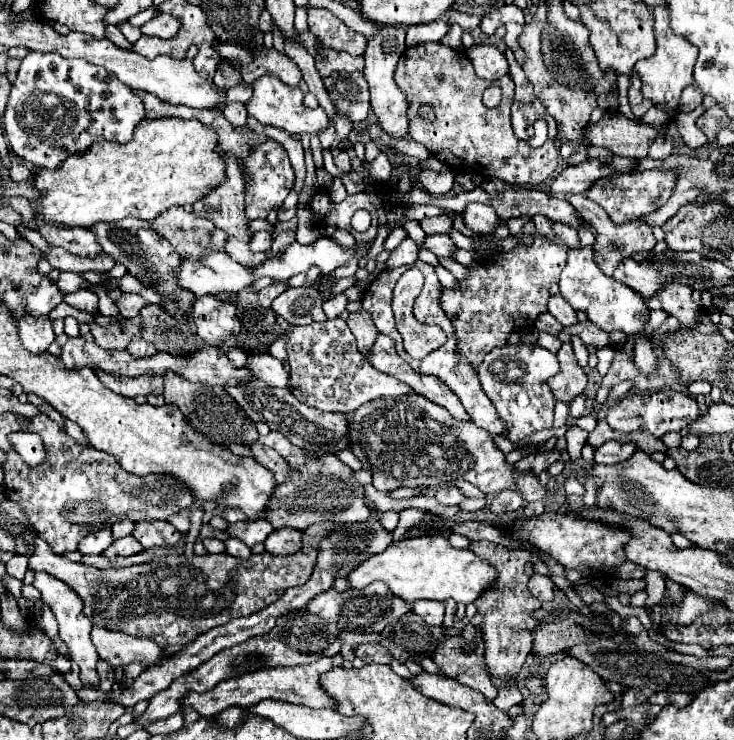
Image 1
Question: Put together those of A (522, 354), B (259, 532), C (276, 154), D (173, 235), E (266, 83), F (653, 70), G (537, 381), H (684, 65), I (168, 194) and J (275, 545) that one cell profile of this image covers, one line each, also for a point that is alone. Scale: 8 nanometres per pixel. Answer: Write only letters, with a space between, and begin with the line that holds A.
A G
B
C
D
E
F H
I
J

